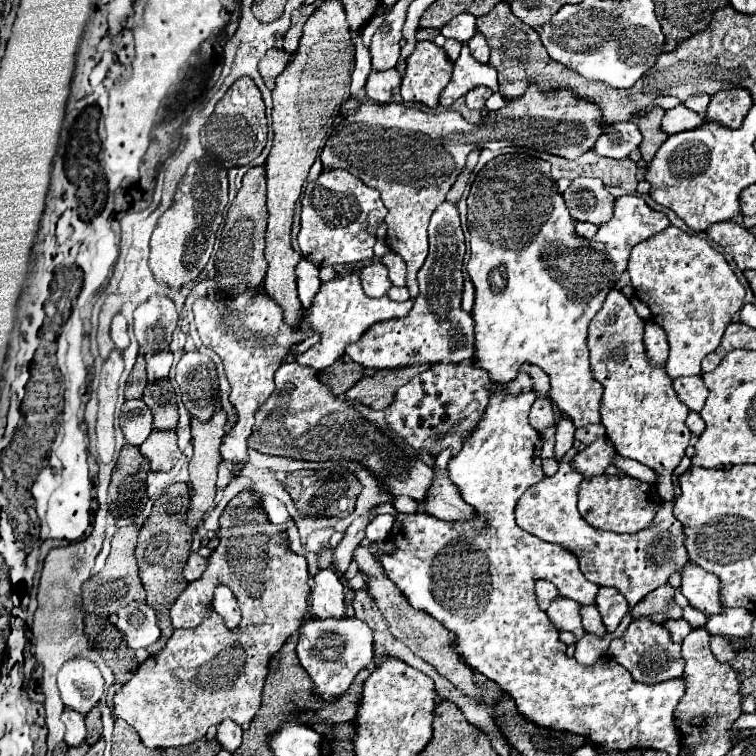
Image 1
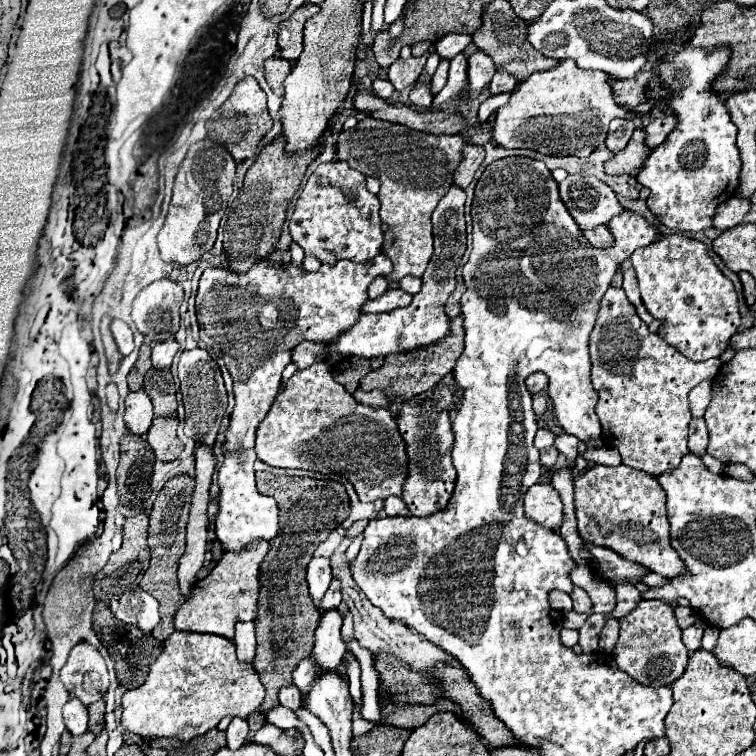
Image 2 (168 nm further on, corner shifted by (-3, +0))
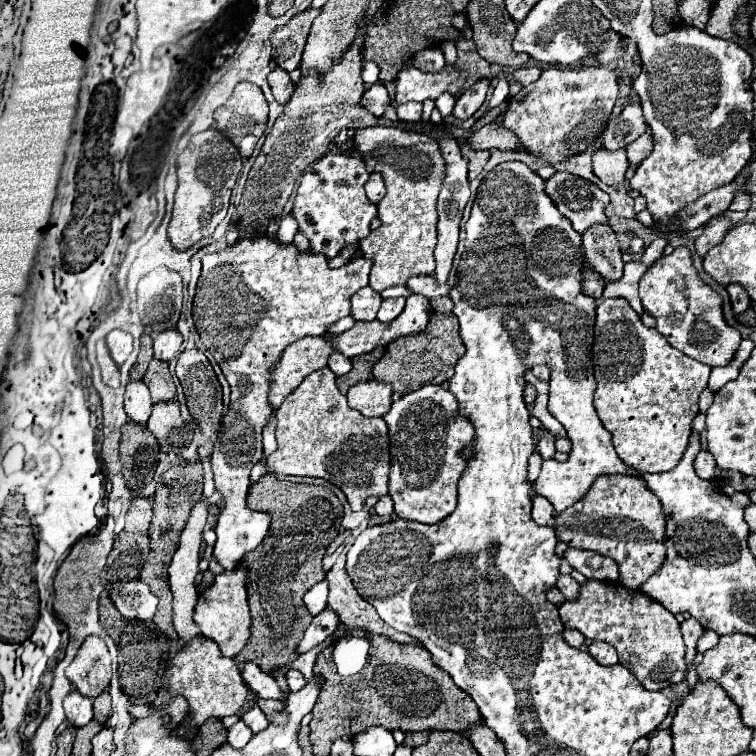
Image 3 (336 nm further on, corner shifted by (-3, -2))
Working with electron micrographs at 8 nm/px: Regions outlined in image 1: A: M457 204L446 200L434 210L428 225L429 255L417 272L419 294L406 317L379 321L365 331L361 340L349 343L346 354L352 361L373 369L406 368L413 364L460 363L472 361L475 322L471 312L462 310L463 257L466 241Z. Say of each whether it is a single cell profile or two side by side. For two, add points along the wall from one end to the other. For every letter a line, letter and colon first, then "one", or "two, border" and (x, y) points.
A: one

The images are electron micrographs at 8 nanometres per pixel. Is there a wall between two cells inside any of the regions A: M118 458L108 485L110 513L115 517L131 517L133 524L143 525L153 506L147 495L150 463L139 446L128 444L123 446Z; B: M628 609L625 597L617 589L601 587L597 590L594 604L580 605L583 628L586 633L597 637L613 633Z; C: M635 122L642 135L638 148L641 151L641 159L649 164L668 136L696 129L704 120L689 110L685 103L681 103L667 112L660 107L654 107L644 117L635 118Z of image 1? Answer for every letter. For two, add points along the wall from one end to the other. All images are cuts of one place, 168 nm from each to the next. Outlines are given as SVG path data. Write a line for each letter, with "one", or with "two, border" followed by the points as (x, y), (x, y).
A: one
B: two, border (595, 603), (602, 624), (607, 632)
C: two, border (665, 111), (660, 120), (660, 129), (667, 136)

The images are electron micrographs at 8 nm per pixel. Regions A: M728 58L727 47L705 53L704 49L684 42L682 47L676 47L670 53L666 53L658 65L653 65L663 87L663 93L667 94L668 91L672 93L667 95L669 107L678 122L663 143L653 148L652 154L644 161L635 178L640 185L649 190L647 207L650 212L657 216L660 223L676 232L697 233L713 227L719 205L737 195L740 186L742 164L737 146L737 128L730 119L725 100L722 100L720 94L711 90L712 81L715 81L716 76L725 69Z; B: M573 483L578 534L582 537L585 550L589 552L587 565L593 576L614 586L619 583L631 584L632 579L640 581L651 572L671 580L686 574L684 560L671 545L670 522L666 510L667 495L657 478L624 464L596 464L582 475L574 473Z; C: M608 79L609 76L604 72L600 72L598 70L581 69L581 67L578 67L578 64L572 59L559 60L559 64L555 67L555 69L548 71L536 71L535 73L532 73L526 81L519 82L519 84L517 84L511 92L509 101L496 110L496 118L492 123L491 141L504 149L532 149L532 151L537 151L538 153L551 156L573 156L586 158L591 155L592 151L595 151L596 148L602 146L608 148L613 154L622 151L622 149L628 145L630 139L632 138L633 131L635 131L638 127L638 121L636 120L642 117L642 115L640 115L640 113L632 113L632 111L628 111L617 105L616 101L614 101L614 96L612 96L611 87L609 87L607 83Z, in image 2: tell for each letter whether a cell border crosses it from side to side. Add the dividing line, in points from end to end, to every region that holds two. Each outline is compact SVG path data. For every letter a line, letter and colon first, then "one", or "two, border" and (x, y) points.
A: one
B: two, border (583, 540), (589, 540), (595, 544), (614, 549), (624, 557), (643, 564), (651, 571)
C: two, border (635, 120), (633, 118), (614, 118), (608, 124), (603, 145)

